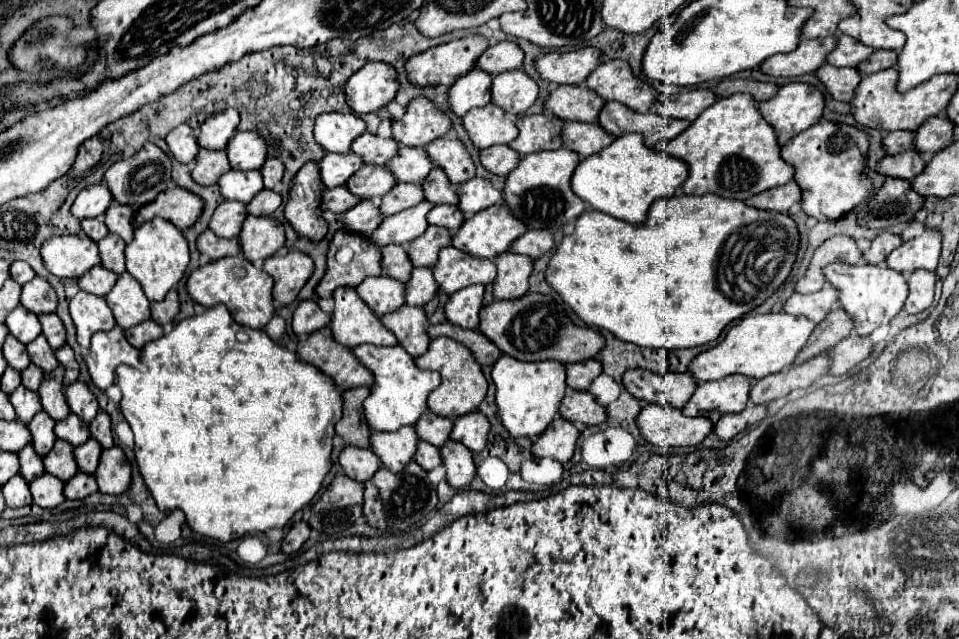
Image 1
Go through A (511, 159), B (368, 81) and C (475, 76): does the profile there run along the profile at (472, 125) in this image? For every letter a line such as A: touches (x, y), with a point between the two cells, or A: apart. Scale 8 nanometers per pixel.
A: touches (495, 144)
B: apart
C: touches (475, 107)

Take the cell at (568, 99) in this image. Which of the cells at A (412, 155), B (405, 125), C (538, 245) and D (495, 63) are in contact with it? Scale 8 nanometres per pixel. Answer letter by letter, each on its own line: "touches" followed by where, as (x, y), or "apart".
A: apart
B: apart
C: apart
D: apart

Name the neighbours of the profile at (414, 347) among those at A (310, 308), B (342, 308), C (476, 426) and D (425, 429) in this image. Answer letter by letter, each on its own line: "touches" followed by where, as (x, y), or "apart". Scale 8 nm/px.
A: apart
B: touches (389, 329)
C: apart
D: apart

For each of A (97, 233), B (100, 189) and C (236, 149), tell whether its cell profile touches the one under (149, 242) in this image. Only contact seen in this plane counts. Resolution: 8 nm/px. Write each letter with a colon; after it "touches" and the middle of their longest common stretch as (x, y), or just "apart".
A: apart
B: apart
C: apart

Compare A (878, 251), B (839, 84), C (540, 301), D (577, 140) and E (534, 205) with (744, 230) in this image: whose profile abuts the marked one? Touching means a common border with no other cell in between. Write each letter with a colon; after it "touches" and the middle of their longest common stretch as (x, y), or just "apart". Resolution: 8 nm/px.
A: apart
B: apart
C: touches (593, 327)
D: apart
E: touches (580, 214)

